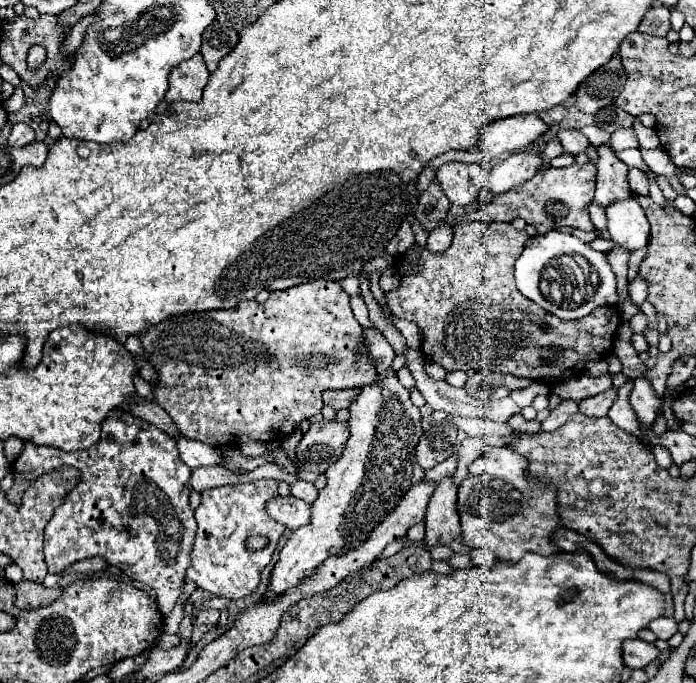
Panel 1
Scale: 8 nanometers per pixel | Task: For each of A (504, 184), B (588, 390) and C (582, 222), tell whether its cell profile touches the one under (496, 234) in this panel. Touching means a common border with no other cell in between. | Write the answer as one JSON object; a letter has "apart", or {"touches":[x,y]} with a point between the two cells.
{"A":"apart","B":{"touches":[566,378]},"C":{"touches":[501,222]}}

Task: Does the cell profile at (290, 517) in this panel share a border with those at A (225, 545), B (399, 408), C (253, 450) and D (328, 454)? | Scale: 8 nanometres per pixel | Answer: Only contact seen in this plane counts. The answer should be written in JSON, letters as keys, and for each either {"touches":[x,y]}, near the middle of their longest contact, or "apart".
{"A":{"touches":[272,516]},"B":{"touches":[308,522]},"C":"apart","D":"apart"}

